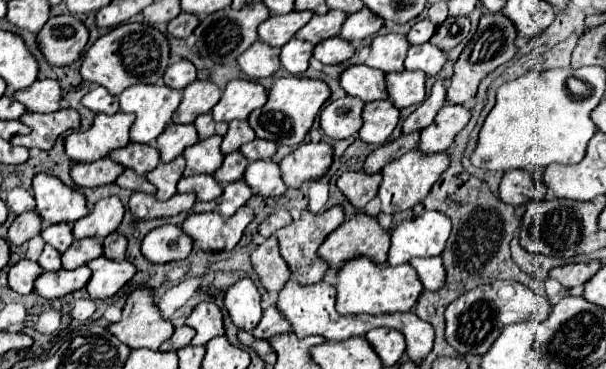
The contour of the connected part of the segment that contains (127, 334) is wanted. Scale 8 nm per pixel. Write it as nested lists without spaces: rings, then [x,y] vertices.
[[[138,287],[128,295],[122,319],[108,329],[130,349],[158,349],[174,333],[174,325],[162,317],[154,303],[154,289],[148,287]]]

